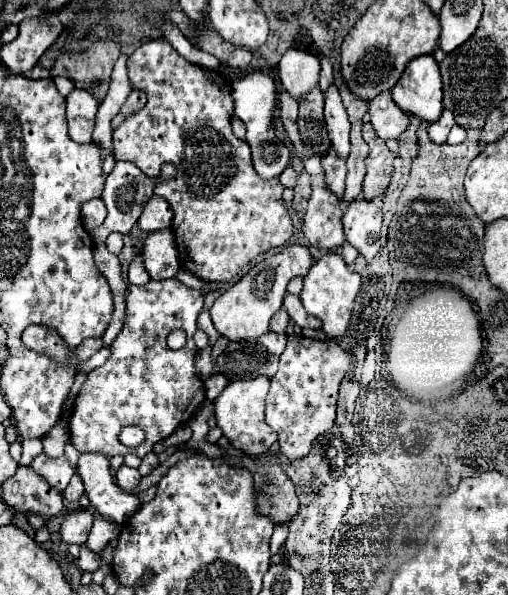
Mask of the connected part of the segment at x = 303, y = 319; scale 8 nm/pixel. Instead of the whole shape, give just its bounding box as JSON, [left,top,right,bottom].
[284,294,322,330]

